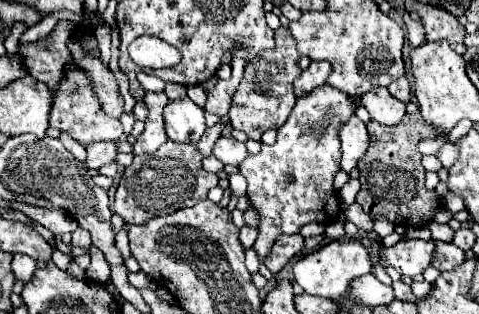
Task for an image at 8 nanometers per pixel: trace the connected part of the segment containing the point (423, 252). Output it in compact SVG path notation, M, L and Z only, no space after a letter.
M401 240L391 248L379 250L379 264L383 268L391 266L403 276L417 276L431 264L433 242L431 240Z

